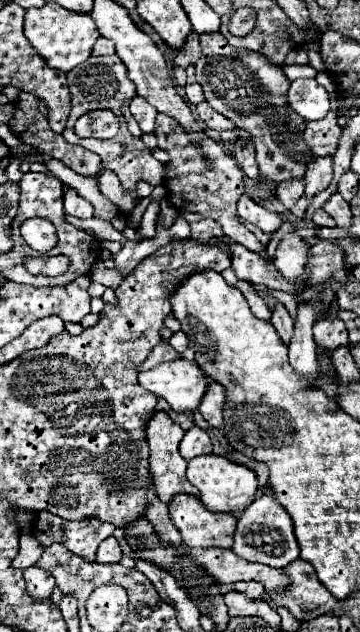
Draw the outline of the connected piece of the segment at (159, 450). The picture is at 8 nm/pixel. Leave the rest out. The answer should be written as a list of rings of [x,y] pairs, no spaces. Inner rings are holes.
[[[157,411],[149,423],[147,423],[147,441],[151,449],[149,457],[149,469],[153,475],[153,483],[157,489],[157,497],[163,503],[169,503],[175,495],[179,493],[189,493],[189,495],[199,495],[199,491],[185,479],[185,459],[179,453],[179,441],[183,439],[185,431],[167,415],[167,411]]]

